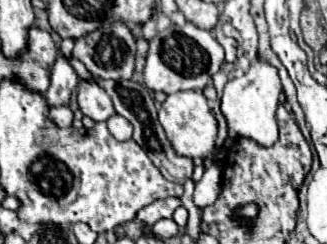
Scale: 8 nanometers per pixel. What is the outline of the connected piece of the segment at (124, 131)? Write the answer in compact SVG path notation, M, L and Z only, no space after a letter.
M115 114L107 120L107 128L117 140L129 140L133 136L133 126L129 124L129 120L125 120L119 114Z

